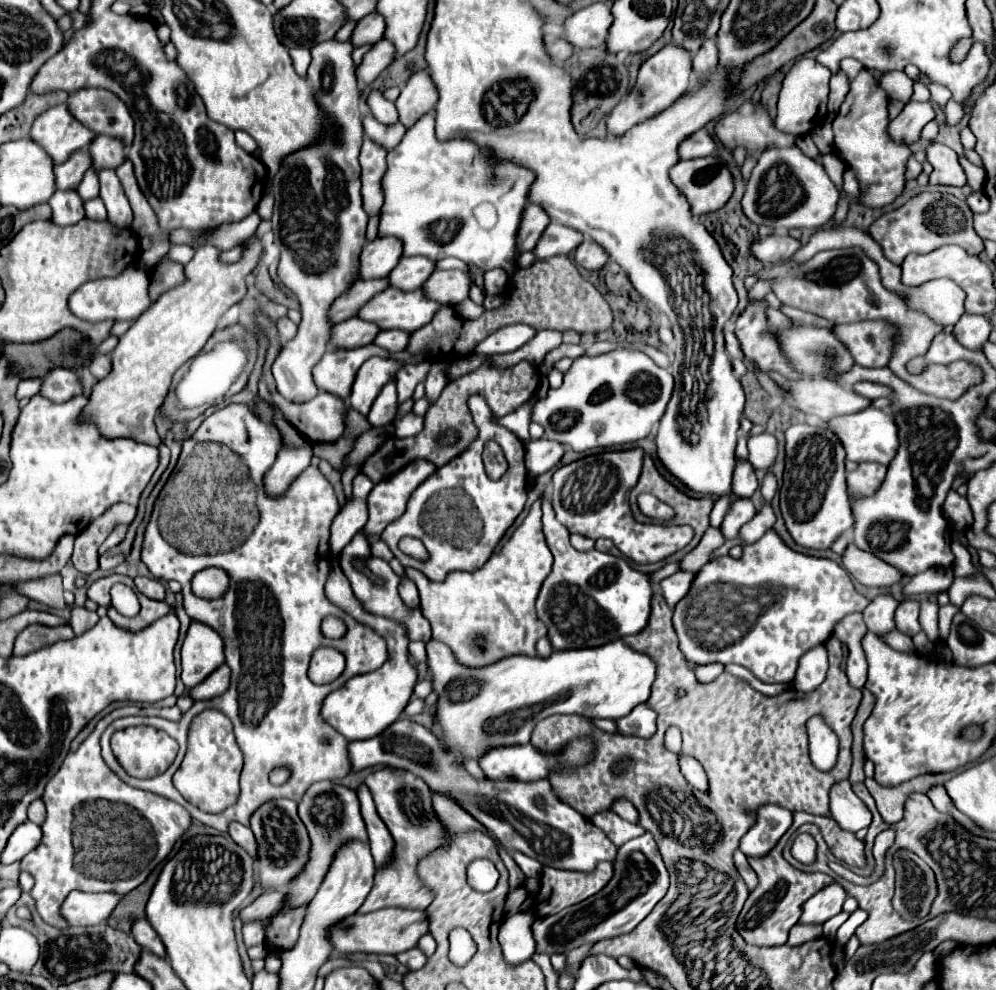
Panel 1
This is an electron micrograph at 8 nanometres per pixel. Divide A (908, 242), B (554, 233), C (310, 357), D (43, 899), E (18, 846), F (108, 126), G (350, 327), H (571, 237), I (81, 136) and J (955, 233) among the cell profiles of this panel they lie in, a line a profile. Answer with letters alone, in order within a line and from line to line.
A J
B H
C
D
E
F
G
I

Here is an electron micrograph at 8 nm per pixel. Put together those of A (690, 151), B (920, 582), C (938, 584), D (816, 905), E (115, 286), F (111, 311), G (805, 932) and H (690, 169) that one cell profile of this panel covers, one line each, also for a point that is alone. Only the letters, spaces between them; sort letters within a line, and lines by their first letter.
A
B C
D
E F
G
H

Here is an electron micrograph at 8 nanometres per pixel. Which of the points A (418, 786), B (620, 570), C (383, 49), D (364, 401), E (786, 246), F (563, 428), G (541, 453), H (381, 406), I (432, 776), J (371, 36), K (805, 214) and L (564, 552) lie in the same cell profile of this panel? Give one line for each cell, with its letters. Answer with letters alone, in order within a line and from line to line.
A
B L
C
D
E
F
G
H
I
J
K

